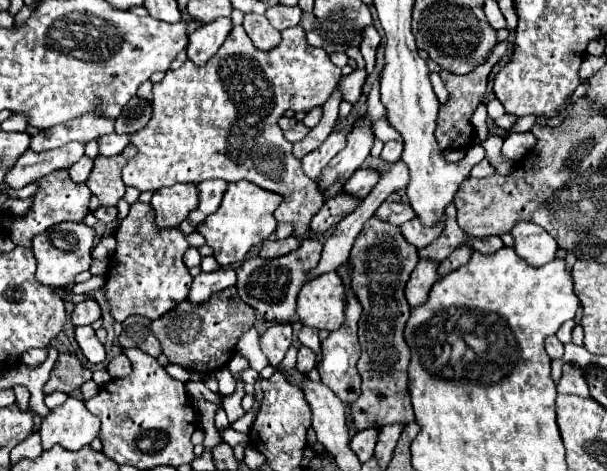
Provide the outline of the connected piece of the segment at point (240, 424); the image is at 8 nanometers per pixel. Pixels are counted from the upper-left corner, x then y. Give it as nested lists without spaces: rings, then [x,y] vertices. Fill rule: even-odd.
[[[256,411],[242,415],[240,419],[236,419],[236,421],[232,423],[232,429],[234,429],[234,431],[240,431],[240,433],[248,433],[250,427],[252,427],[252,423],[254,423],[254,417],[256,417]]]

